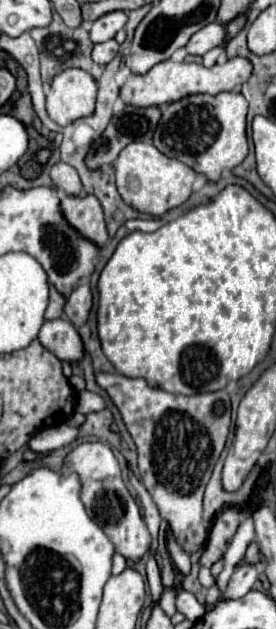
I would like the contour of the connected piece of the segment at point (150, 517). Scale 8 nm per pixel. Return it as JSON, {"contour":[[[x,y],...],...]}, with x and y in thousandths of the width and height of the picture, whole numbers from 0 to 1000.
{"contour":[[[475,754],[475,769],[496,782],[496,789],[511,792],[511,801],[518,801],[518,814],[525,814],[525,833],[554,852],[554,874],[569,874],[569,843],[576,843],[576,830],[583,830],[583,820],[576,820],[576,811],[569,804],[554,801],[540,782],[525,779],[525,773]]]}

